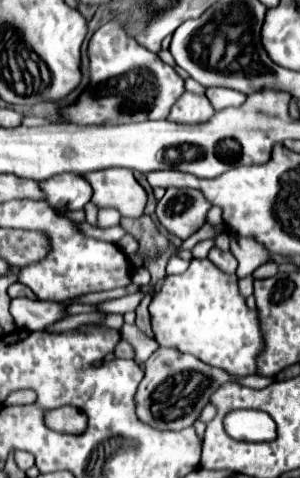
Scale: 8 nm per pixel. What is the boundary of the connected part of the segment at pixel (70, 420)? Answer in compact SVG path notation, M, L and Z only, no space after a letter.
M54 409L44 415L46 427L58 431L58 433L82 433L86 431L86 415L78 409Z

